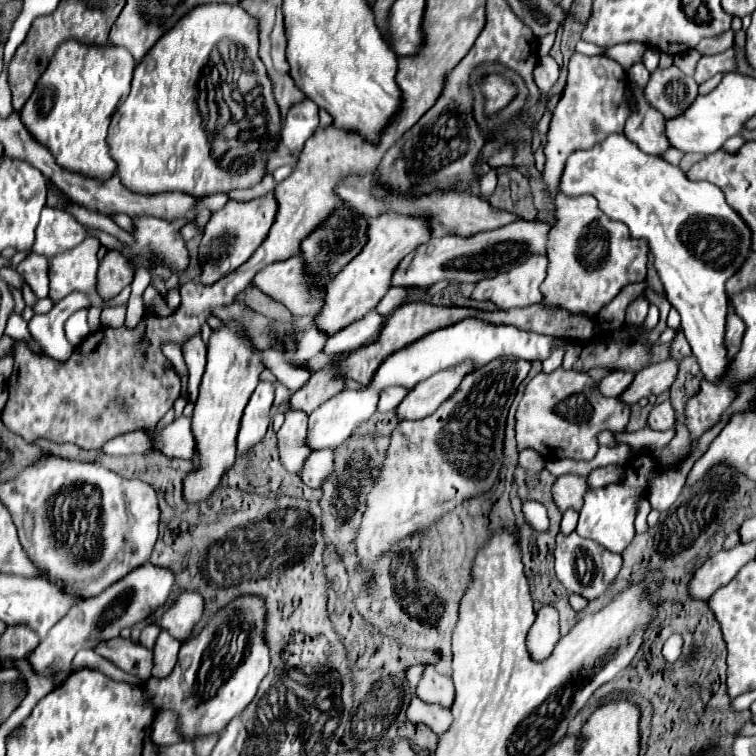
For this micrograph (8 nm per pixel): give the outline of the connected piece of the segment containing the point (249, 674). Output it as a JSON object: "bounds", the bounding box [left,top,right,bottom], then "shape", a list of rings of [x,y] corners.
{"bounds":[147,595,271,737],"shape":[[[241,595],[213,613],[207,625],[201,629],[197,637],[189,637],[181,643],[177,665],[173,667],[171,675],[165,679],[149,679],[147,689],[153,693],[153,705],[157,711],[175,711],[179,715],[181,733],[185,737],[219,733],[227,727],[227,723],[239,715],[255,697],[261,679],[269,671],[271,653],[265,639],[265,599],[259,595]]]}

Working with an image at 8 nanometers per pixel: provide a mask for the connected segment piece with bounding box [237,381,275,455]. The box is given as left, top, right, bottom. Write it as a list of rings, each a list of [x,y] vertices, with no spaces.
[[[261,381],[257,385],[257,389],[253,391],[253,395],[245,407],[243,419],[241,419],[241,429],[239,429],[239,439],[237,439],[239,455],[251,451],[263,439],[263,435],[271,423],[269,411],[273,405],[273,397],[275,397],[273,383],[269,383],[269,381]]]

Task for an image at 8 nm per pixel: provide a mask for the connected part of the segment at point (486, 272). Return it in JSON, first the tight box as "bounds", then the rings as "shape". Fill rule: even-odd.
{"bounds":[393,221,551,287],"shape":[[[515,221],[505,227],[475,233],[471,237],[443,237],[443,239],[429,239],[413,253],[409,253],[393,273],[393,287],[431,287],[443,279],[457,279],[459,283],[477,283],[479,279],[487,279],[491,275],[509,271],[511,267],[523,263],[527,255],[541,253],[545,255],[547,231],[551,223],[545,221]]]}

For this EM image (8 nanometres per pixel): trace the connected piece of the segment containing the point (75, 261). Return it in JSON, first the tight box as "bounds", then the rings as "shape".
{"bounds":[49,237,103,309],"shape":[[[87,237],[83,243],[79,243],[79,247],[73,247],[71,251],[63,251],[49,259],[49,297],[53,301],[63,299],[71,291],[83,291],[89,295],[91,307],[101,309],[103,299],[95,291],[97,251],[99,241]]]}

